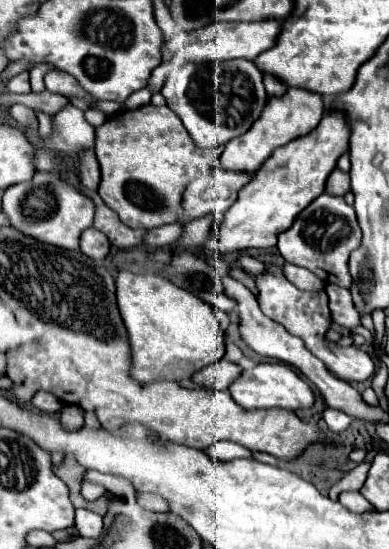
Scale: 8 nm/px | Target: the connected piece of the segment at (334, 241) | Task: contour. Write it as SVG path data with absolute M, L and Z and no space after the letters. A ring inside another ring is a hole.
M322 193L302 213L298 213L290 229L278 235L276 247L286 261L310 269L314 275L318 275L326 283L334 283L350 289L352 277L348 269L348 257L354 249L358 249L360 239L362 239L362 231L356 221L354 207L350 207L344 201L344 197ZM320 259L326 259L326 261L320 261Z

